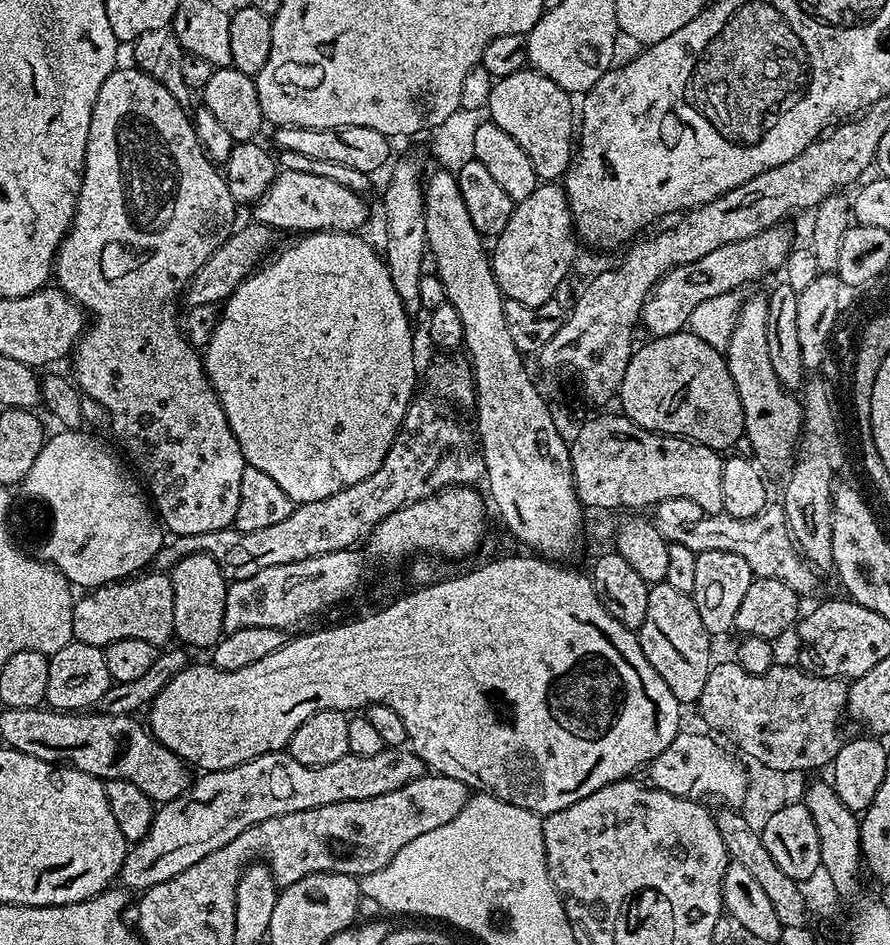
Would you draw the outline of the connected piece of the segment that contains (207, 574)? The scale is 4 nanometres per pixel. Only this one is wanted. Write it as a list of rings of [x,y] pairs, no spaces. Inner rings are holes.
[[[190,554],[182,558],[182,562],[170,569],[170,575],[174,586],[175,639],[189,649],[212,649],[221,636],[225,635],[224,615],[229,580],[222,574],[218,562],[214,562],[214,558],[206,554]]]

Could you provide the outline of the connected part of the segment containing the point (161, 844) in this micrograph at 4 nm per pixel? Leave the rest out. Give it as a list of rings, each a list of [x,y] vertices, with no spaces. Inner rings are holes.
[[[401,746],[399,748],[384,747],[378,754],[370,754],[369,756],[353,756],[351,754],[338,758],[338,762],[330,762],[326,766],[306,766],[302,762],[298,762],[293,756],[289,756],[287,751],[283,752],[267,752],[258,758],[254,758],[250,762],[242,762],[233,768],[226,770],[218,770],[217,772],[203,773],[199,778],[193,779],[189,783],[188,788],[178,798],[174,798],[170,802],[160,804],[156,809],[156,816],[152,820],[150,830],[146,834],[146,838],[135,841],[134,847],[129,851],[128,857],[124,859],[124,865],[120,867],[118,877],[119,883],[125,889],[140,888],[139,890],[147,890],[158,886],[162,882],[166,882],[170,878],[174,878],[178,874],[182,874],[182,870],[190,870],[190,866],[194,866],[194,862],[202,862],[202,858],[206,858],[206,854],[214,854],[214,850],[222,850],[222,846],[226,846],[226,842],[230,842],[233,838],[238,838],[238,834],[242,834],[246,830],[250,830],[255,824],[261,824],[266,818],[278,818],[282,814],[294,814],[302,810],[310,810],[318,806],[330,806],[338,802],[354,802],[362,798],[378,798],[378,794],[390,794],[390,790],[398,790],[402,786],[406,786],[406,782],[414,782],[422,775],[425,775],[426,769],[422,758],[418,758],[418,754],[412,751],[411,747]]]

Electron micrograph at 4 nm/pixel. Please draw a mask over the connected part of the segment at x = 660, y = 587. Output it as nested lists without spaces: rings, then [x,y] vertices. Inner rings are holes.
[[[663,582],[651,585],[646,598],[646,618],[639,626],[638,637],[646,662],[650,662],[658,678],[670,686],[670,694],[674,694],[681,705],[695,705],[702,694],[702,686],[706,686],[714,657],[713,641],[702,626],[702,618],[698,618],[698,606],[694,606],[691,595]]]

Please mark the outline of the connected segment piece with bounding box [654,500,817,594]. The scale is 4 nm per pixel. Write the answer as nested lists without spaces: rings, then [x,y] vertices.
[[[664,500],[654,508],[656,529],[665,540],[686,546],[686,550],[695,553],[727,550],[729,554],[739,554],[741,558],[746,558],[753,577],[774,578],[778,582],[786,582],[786,586],[790,586],[790,590],[794,590],[797,594],[805,594],[804,592],[810,591],[815,586],[817,573],[797,547],[780,502],[770,502],[761,512],[754,514],[754,518],[743,520],[728,516],[722,511],[697,515],[697,520],[688,520],[685,524],[676,521],[672,508],[674,504],[670,500]]]

